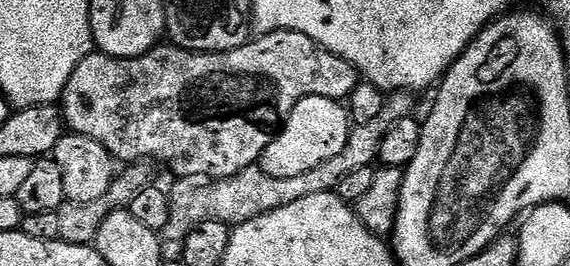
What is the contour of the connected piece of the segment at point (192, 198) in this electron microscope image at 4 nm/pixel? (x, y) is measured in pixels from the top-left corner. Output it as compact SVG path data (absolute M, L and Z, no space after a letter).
M391 91L383 101L383 110L371 121L363 125L353 123L349 128L347 143L335 157L323 161L323 165L315 165L315 169L307 169L307 173L299 173L299 177L271 177L254 165L222 179L207 179L203 175L186 175L176 180L173 188L168 188L169 216L163 228L166 240L183 241L195 225L203 221L219 221L236 225L246 223L263 213L271 213L283 205L291 205L291 201L303 201L303 197L312 197L315 193L336 192L339 180L354 169L373 167L378 162L377 154L383 143L383 137L395 125L395 121L410 118L413 112L414 96L408 91Z

